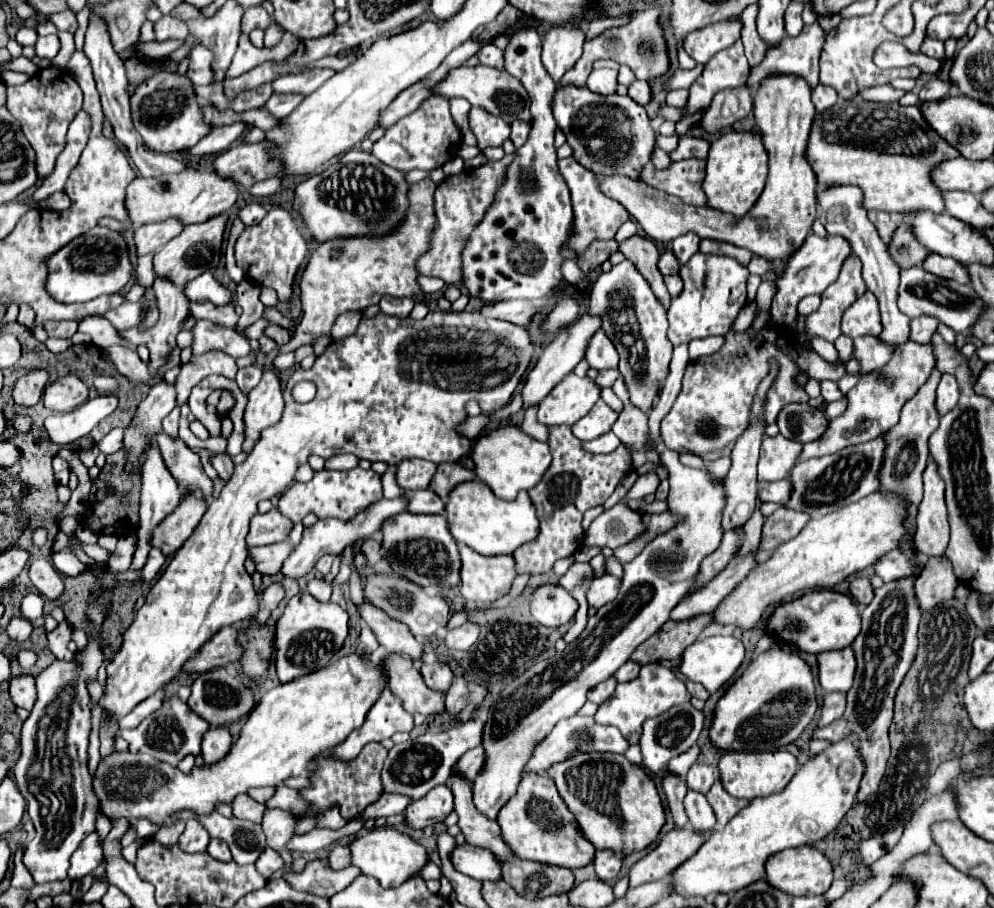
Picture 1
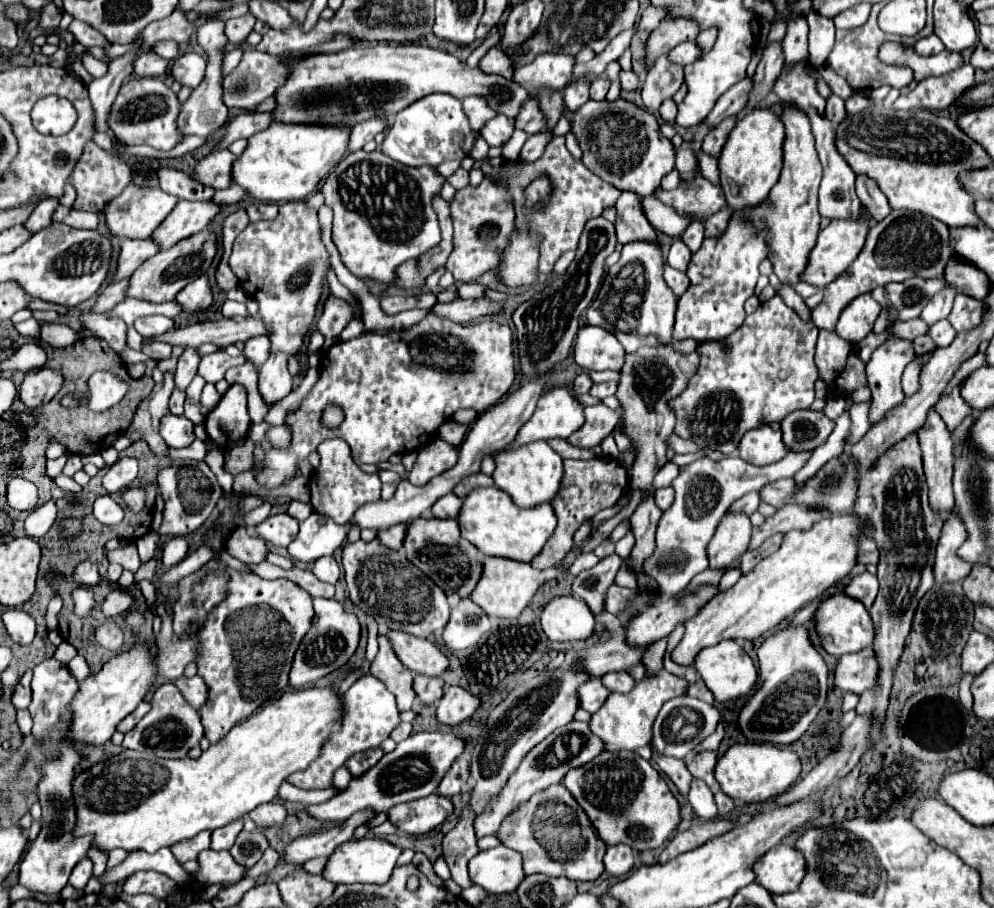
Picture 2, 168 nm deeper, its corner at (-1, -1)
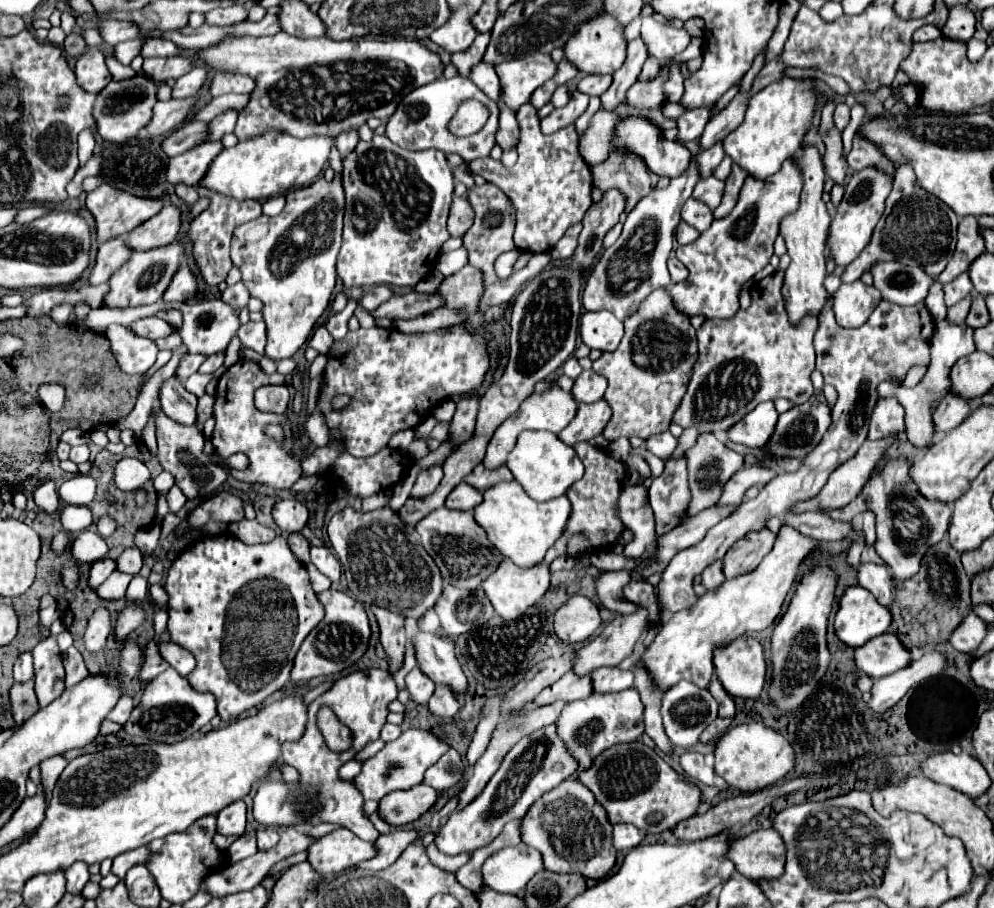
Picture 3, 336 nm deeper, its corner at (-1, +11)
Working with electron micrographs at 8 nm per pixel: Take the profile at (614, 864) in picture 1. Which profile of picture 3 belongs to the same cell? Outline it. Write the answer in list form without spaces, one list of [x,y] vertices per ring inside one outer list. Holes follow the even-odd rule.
[[[614,825],[614,839],[612,839],[614,849],[618,851],[634,849],[636,845],[640,845],[640,841],[642,833],[634,825]]]

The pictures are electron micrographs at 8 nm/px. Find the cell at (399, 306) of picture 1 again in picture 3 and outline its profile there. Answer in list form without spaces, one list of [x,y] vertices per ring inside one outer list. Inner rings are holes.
[[[376,285],[376,287],[372,287],[372,289],[362,297],[360,303],[362,303],[364,309],[372,311],[372,309],[380,307],[384,301],[388,301],[390,297],[394,297],[394,293],[390,291],[390,287],[386,287],[386,285]]]

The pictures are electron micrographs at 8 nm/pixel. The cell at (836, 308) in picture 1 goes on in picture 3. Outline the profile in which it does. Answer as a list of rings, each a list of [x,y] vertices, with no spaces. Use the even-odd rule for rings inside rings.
[[[900,165],[896,169],[896,179],[888,195],[886,209],[872,233],[872,239],[866,245],[866,249],[850,265],[846,265],[842,273],[842,283],[854,283],[862,277],[862,273],[870,271],[876,261],[892,261],[892,259],[912,265],[928,261],[928,273],[932,277],[938,277],[954,253],[956,227],[958,227],[956,213],[942,203],[942,215],[940,215],[940,199],[936,199],[934,195],[926,193],[916,185],[914,171],[910,165]]]

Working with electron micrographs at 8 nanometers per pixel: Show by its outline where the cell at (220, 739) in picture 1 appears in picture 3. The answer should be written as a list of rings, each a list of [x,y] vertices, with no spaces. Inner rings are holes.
[[[220,535],[220,537],[208,537],[208,539],[198,539],[196,545],[192,545],[190,549],[186,549],[168,569],[166,575],[166,583],[164,583],[166,591],[168,591],[168,631],[172,635],[172,641],[176,641],[180,647],[188,649],[196,661],[198,667],[194,669],[194,673],[188,677],[190,685],[194,689],[200,689],[202,693],[212,693],[216,697],[216,705],[218,705],[218,715],[220,719],[226,721],[234,721],[238,715],[242,715],[248,709],[258,707],[268,695],[272,695],[274,691],[282,689],[286,685],[286,681],[290,679],[288,675],[288,661],[290,661],[290,669],[292,669],[292,661],[296,657],[296,651],[300,647],[300,643],[304,641],[304,637],[318,625],[318,621],[324,617],[324,607],[320,605],[320,601],[316,599],[316,593],[310,587],[310,579],[308,573],[304,569],[304,565],[292,555],[288,543],[284,537],[276,537],[270,543],[264,545],[244,545],[242,541],[238,541],[232,535]]]

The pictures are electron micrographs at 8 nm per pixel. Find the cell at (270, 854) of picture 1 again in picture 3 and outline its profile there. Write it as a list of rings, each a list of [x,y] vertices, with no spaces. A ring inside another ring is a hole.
[[[260,827],[260,829],[256,831],[256,837],[258,837],[258,849],[260,849],[260,851],[272,849],[272,847],[278,843],[278,839],[280,839],[278,831],[272,829],[272,827]]]

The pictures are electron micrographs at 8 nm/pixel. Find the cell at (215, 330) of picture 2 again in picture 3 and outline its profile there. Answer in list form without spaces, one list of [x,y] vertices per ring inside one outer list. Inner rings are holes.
[[[146,317],[140,321],[134,321],[130,325],[130,329],[140,335],[140,337],[148,337],[148,339],[158,339],[158,337],[168,337],[172,335],[176,329],[172,329],[172,325],[168,325],[166,321],[158,319],[158,317]]]

